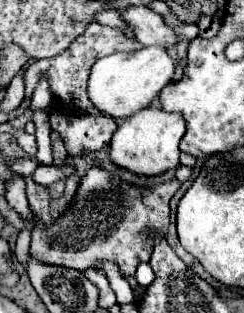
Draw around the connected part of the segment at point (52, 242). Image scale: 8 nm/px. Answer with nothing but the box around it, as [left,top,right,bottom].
[30,166,182,278]

